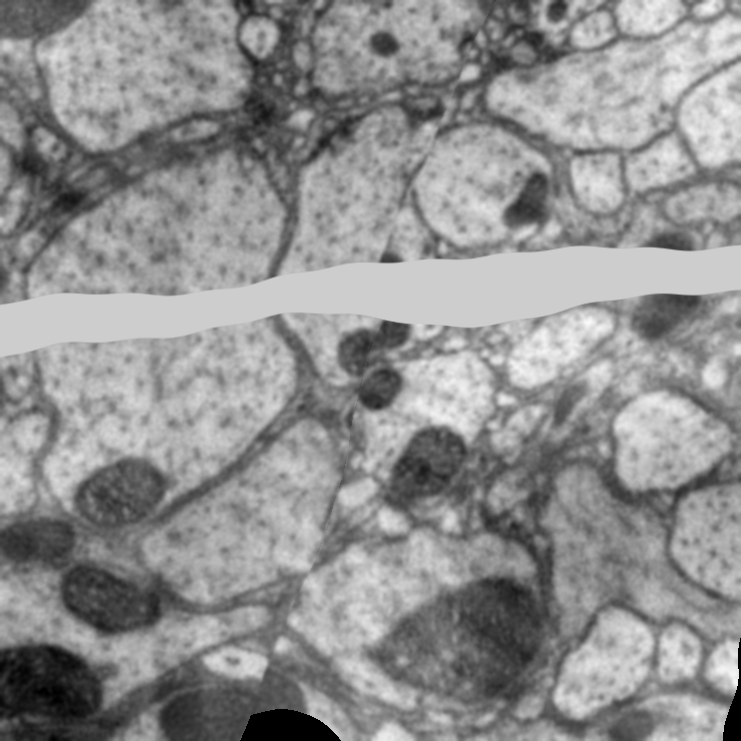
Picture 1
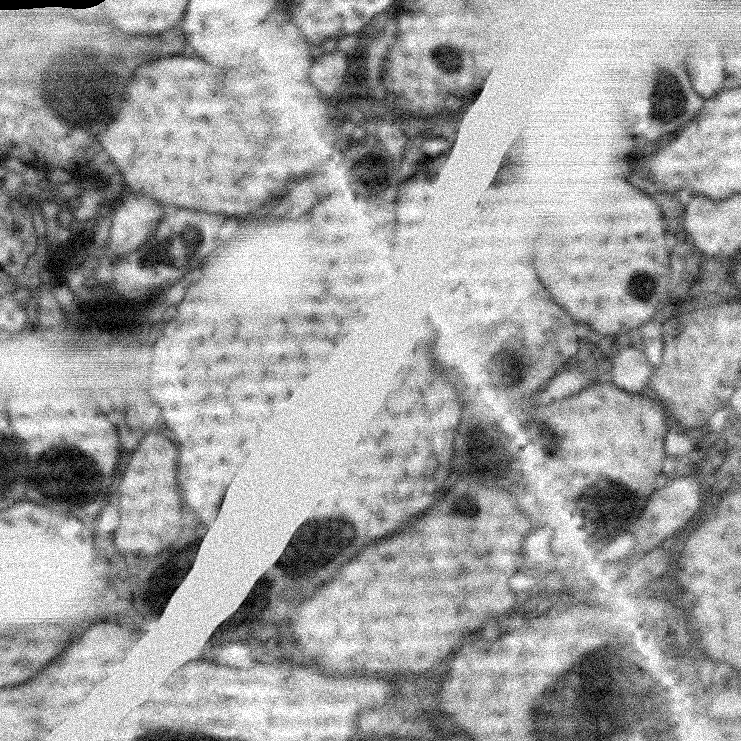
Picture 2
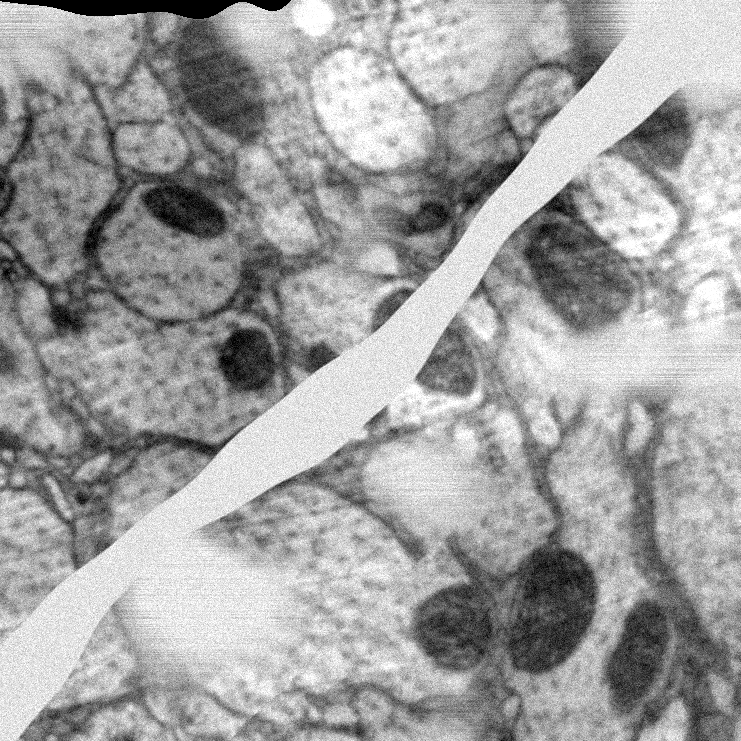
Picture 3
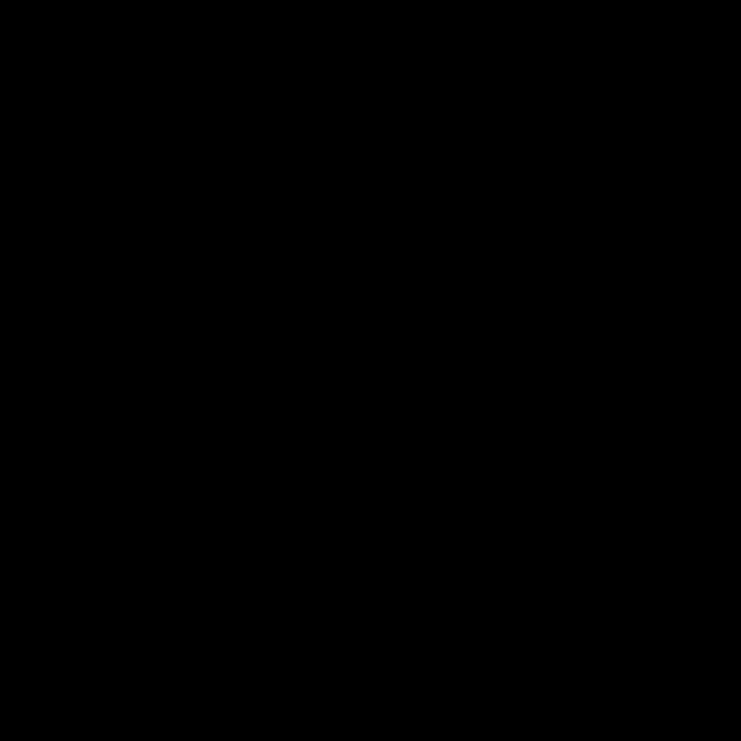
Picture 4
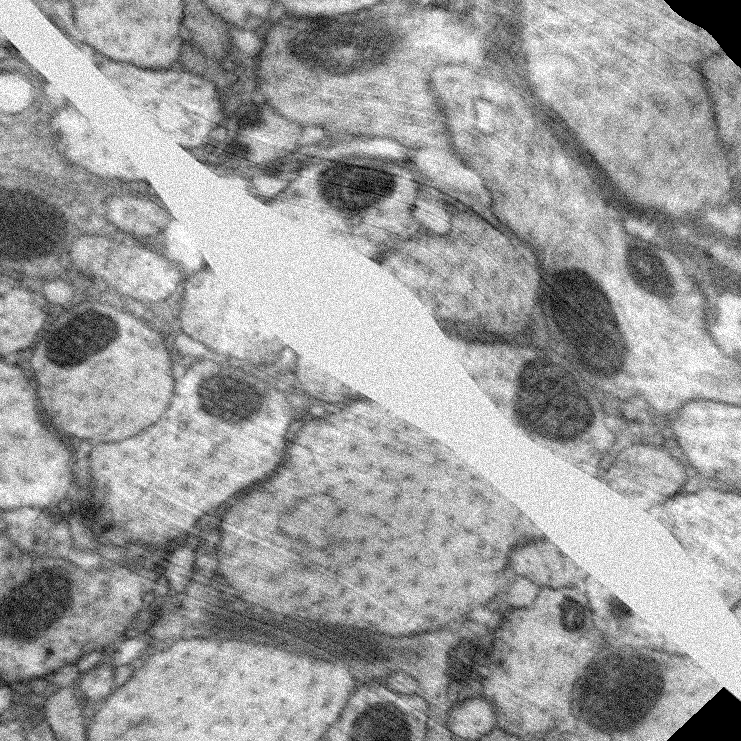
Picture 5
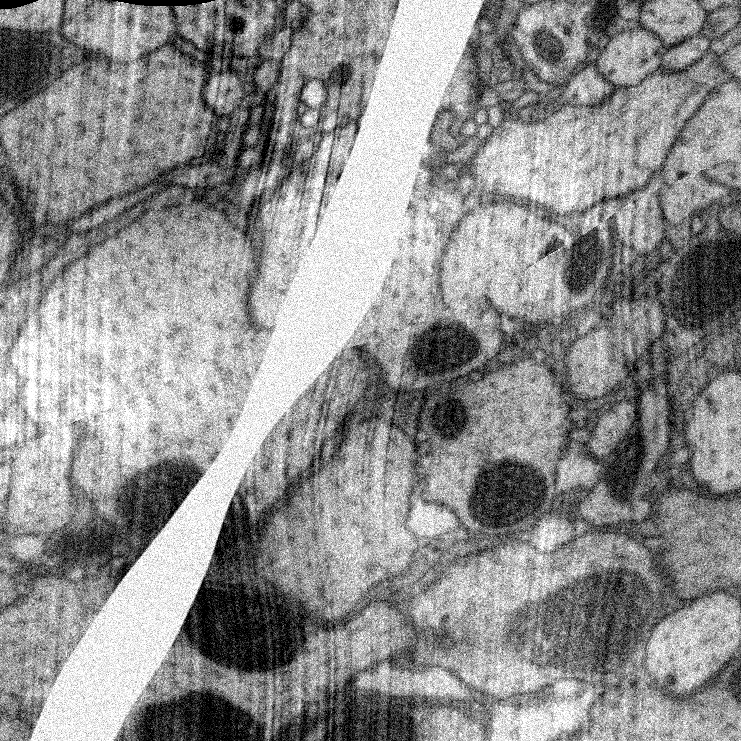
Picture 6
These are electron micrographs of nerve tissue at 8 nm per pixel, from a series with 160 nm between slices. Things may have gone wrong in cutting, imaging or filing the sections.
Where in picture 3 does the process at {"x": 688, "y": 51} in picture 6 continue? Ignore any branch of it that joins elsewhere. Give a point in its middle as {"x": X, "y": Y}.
{"x": 0, "y": 149}

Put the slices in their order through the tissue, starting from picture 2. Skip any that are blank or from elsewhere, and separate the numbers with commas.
2, 1, 6, 3, 5

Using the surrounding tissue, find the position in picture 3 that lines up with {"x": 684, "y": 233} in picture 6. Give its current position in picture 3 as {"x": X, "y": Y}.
{"x": 170, "y": 93}

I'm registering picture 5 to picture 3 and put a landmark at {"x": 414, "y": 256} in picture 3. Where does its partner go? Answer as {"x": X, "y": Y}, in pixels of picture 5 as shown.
{"x": 279, "y": 155}

